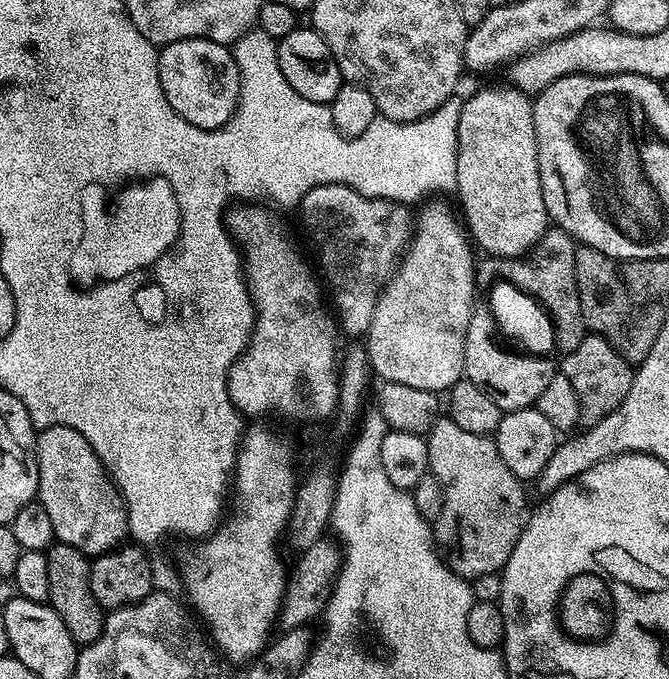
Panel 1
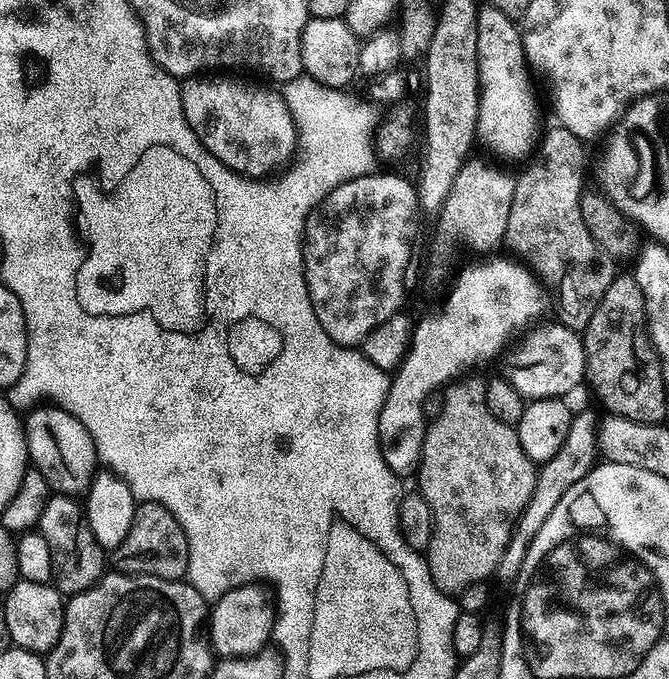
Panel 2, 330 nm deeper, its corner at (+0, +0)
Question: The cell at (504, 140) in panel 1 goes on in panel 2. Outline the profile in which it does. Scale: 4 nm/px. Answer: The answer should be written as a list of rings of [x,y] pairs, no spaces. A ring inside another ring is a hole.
[[[485,3],[478,14],[480,101],[476,139],[479,147],[489,152],[489,157],[527,161],[533,155],[542,128],[536,125],[536,92],[532,89],[531,75],[533,73],[524,53],[524,37],[517,21],[502,14],[502,10],[492,3]]]

